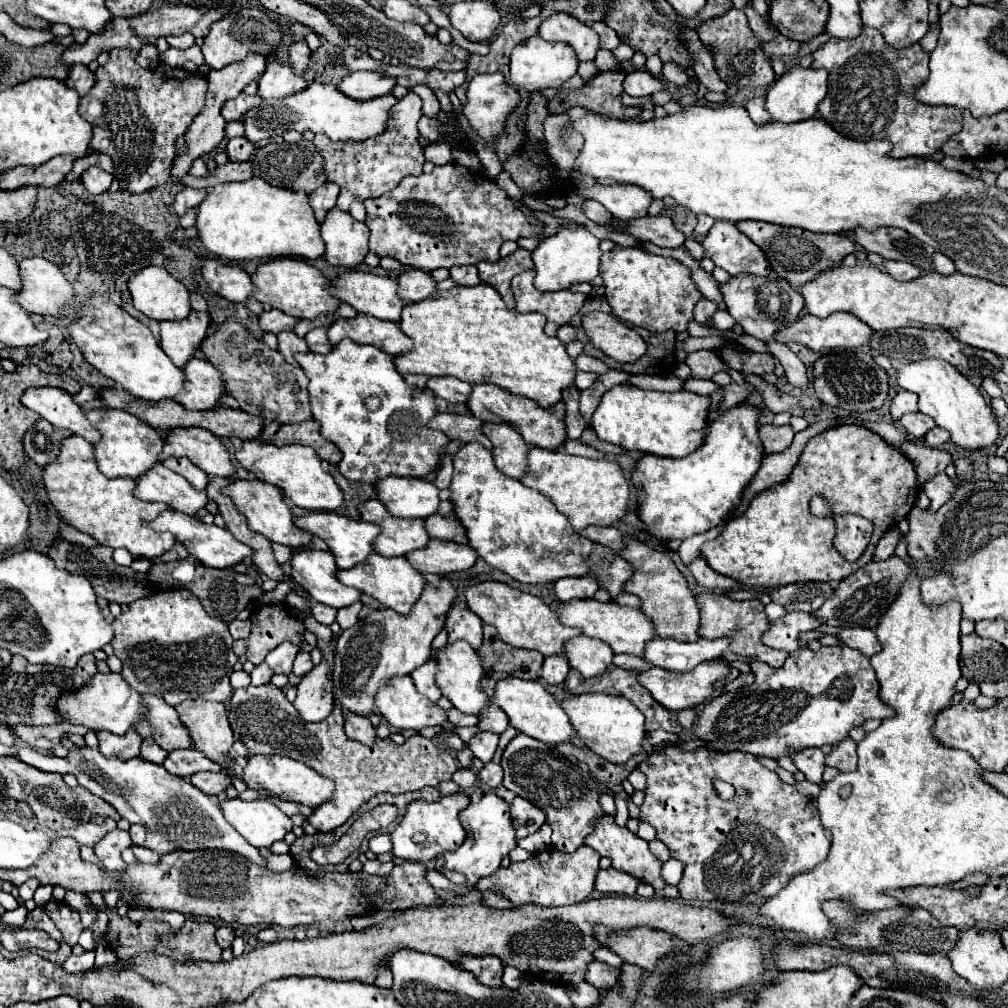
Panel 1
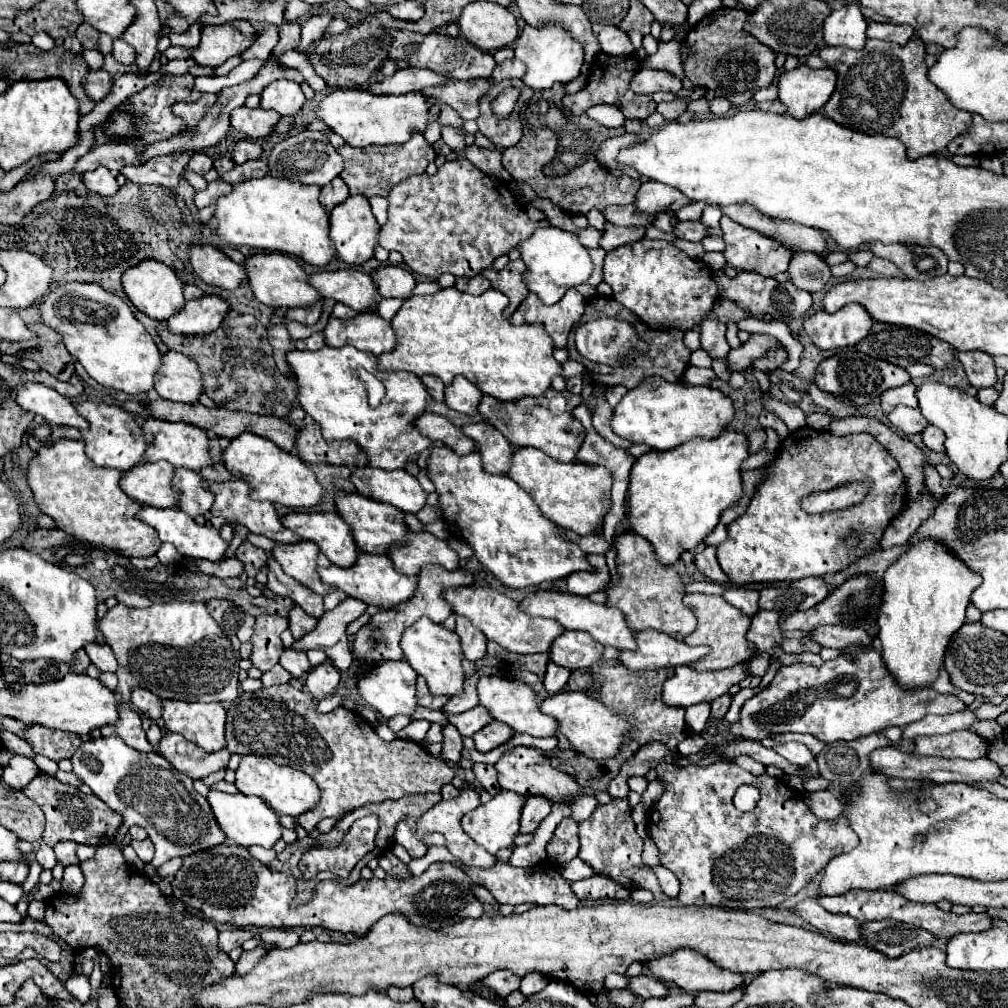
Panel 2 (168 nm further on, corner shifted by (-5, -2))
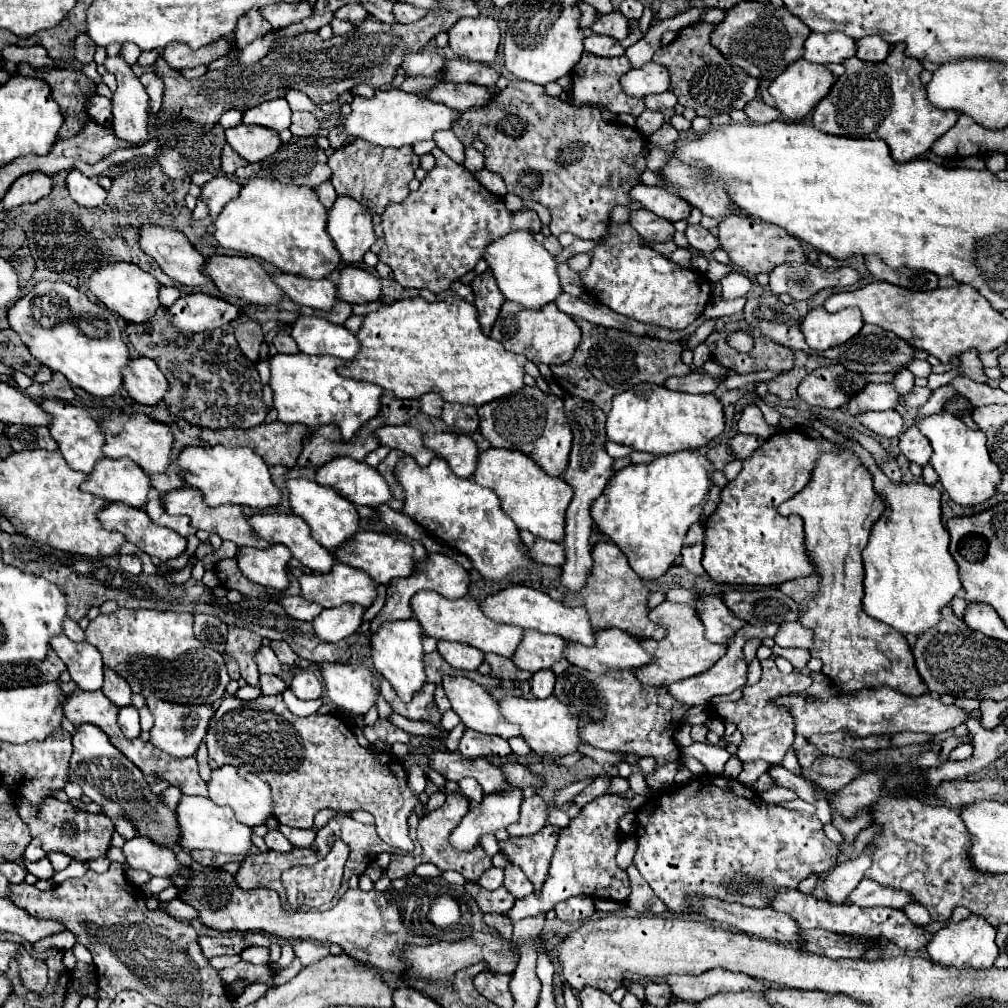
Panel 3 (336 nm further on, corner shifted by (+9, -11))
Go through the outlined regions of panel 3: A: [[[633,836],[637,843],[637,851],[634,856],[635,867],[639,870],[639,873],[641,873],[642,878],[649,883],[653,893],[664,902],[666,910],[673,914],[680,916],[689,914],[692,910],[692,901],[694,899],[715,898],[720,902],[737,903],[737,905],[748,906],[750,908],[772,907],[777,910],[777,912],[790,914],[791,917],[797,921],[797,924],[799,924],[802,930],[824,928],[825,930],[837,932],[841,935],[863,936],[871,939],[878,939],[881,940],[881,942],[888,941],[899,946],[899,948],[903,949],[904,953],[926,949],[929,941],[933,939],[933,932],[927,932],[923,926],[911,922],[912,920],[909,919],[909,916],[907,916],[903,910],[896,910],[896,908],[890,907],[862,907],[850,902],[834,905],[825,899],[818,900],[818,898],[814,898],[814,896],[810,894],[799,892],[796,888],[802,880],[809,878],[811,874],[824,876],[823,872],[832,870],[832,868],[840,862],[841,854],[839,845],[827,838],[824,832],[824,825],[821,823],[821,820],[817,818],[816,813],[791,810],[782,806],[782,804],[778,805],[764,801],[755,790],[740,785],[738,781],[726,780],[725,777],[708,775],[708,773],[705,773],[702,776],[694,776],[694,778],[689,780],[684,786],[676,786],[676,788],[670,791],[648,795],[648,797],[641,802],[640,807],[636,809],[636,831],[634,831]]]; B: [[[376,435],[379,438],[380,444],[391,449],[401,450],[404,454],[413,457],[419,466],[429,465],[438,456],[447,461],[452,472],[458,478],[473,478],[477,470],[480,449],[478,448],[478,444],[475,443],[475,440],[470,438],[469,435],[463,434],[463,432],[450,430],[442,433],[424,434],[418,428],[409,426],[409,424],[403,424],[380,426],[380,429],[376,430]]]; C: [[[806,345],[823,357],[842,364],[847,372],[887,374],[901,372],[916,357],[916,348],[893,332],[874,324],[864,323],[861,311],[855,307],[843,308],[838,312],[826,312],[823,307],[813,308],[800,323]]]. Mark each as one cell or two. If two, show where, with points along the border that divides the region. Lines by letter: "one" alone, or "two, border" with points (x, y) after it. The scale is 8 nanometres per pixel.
A: two, border (795, 889), (783, 888), (774, 897), (771, 902), (772, 906)
B: two, border (424, 434), (423, 442), (437, 455)
C: two, border (863, 322), (853, 337), (839, 345), (828, 347), (819, 352)

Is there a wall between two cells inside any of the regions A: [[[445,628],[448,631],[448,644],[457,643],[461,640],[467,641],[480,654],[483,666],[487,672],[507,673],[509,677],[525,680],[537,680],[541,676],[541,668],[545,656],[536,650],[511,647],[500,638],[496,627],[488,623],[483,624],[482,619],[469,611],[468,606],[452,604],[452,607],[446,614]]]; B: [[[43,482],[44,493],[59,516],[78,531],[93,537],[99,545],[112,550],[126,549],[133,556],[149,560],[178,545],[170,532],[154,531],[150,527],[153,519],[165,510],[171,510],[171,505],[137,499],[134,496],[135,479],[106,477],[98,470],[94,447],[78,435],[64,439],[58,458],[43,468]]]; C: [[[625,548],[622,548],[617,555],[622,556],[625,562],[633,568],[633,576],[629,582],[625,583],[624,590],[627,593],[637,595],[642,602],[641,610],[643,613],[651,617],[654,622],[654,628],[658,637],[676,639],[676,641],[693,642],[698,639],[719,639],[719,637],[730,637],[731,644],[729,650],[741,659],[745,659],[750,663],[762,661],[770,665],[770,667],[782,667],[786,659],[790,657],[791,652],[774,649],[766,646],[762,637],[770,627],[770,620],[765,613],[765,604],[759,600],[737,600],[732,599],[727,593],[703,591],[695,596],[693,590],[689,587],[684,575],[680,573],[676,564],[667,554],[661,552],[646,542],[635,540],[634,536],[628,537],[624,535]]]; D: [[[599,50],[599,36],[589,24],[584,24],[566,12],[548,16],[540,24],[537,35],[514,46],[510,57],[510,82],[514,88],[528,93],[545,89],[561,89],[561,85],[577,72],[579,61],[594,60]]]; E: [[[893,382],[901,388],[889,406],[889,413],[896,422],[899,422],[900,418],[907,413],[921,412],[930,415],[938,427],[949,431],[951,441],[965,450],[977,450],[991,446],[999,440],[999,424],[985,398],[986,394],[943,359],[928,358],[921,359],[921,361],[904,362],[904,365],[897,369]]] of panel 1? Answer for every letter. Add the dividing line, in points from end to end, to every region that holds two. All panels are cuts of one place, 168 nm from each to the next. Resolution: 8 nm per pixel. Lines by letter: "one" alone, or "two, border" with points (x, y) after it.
A: two, border (483, 624), (482, 641), (477, 650)
B: one
C: two, border (696, 596), (695, 601), (700, 615), (698, 633), (701, 637)
D: two, border (537, 35), (546, 40), (565, 42), (573, 51), (578, 62)
E: two, border (900, 389), (910, 390), (918, 396), (919, 411)

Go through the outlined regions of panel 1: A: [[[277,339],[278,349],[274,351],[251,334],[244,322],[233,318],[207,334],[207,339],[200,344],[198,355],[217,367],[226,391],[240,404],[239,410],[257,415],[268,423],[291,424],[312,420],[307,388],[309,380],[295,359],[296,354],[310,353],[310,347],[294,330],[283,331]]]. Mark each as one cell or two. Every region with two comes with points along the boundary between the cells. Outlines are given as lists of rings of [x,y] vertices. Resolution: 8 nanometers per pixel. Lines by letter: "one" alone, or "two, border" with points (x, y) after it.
A: two, border (277, 349), (285, 360), (298, 366)

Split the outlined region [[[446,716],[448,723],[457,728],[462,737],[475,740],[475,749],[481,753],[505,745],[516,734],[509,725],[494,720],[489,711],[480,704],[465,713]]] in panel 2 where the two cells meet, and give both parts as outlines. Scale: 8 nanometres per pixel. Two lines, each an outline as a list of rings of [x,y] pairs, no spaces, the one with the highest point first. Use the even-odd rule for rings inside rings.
[[[480,704],[473,709],[469,709],[469,711],[465,711],[465,713],[446,716],[448,723],[457,728],[462,737],[469,738],[473,738],[473,735],[479,732],[479,729],[485,727],[487,724],[491,724],[491,721],[494,720],[489,711]]]
[[[493,720],[491,724],[479,729],[479,732],[473,735],[475,740],[475,749],[481,753],[487,753],[500,745],[505,745],[513,738],[516,732],[505,723]]]

